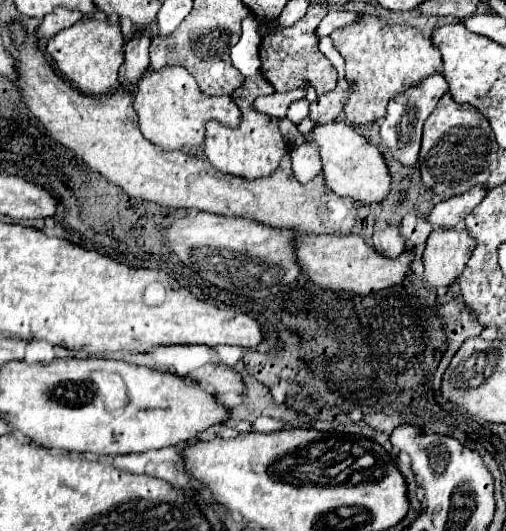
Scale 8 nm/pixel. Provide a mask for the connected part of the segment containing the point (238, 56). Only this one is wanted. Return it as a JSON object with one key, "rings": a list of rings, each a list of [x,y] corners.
{"rings":[[[245,18],[243,20],[243,34],[241,40],[231,48],[231,60],[233,66],[243,74],[243,76],[259,76],[261,74],[261,58],[259,58],[259,44],[261,38],[257,34],[259,22],[255,18]]]}

